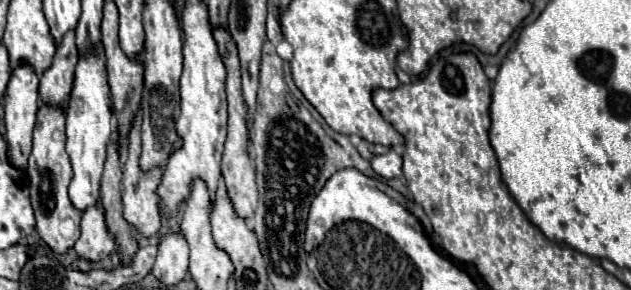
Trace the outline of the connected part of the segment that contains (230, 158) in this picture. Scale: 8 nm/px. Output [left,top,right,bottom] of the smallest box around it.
[215,26,257,218]

